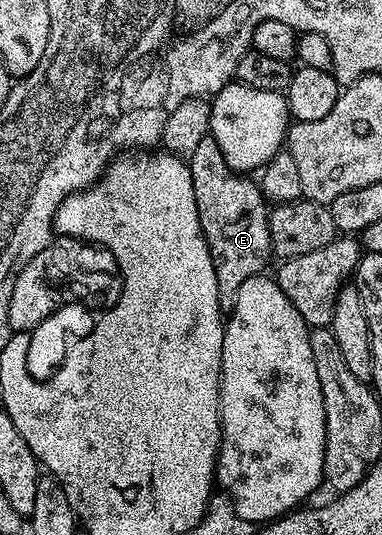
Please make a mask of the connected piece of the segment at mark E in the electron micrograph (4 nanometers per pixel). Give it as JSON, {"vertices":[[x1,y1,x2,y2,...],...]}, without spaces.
{"vertices":[[209,136,198,143,198,148,187,155,190,176,194,184,194,204,198,208,198,220,208,245,218,280,218,296,221,311,230,312,238,288,255,274,264,274,268,258,273,257,270,228,268,227,269,203,255,181,226,164,222,148]]}

